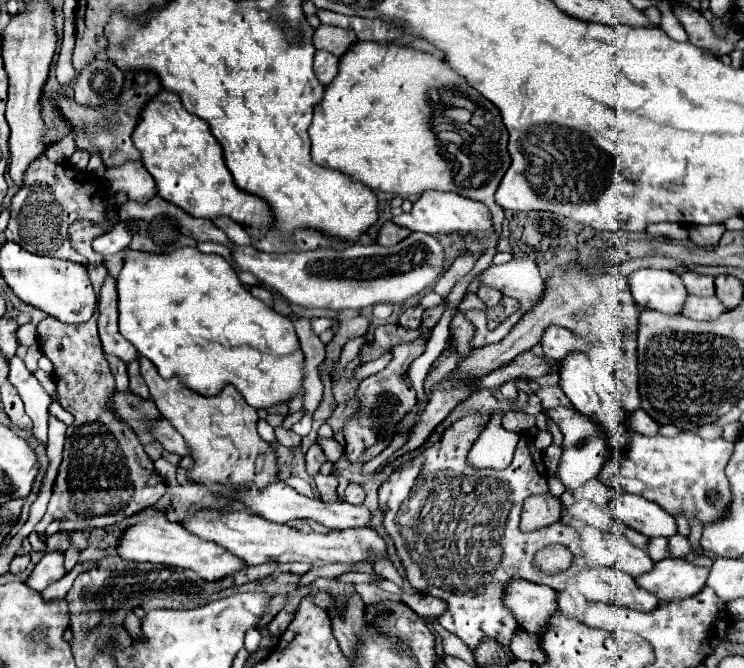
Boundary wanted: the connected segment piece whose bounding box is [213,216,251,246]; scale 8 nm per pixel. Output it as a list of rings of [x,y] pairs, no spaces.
[[[225,216],[215,218],[213,222],[215,222],[215,224],[229,236],[231,242],[235,242],[235,244],[243,244],[243,246],[249,246],[249,244],[251,244],[251,238],[249,238],[249,234],[245,232],[245,228],[243,228],[241,224],[237,224],[237,222],[233,222],[233,220],[225,218]]]

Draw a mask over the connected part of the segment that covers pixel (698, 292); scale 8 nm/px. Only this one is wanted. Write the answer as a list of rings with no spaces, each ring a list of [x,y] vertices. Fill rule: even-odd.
[[[683,270],[679,274],[679,278],[683,280],[689,294],[695,294],[695,296],[713,296],[715,294],[713,276],[709,276],[709,274],[697,274],[693,270]]]

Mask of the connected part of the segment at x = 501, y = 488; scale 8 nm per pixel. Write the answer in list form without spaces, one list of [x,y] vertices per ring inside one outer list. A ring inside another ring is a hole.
[[[485,412],[469,414],[457,420],[453,426],[449,426],[441,434],[441,440],[437,444],[423,450],[423,454],[427,456],[429,454],[443,456],[441,462],[437,462],[441,466],[439,468],[433,466],[435,472],[463,476],[467,482],[475,482],[481,488],[477,490],[479,494],[473,490],[475,502],[469,512],[447,514],[451,516],[451,528],[455,530],[445,530],[447,534],[445,548],[429,548],[429,512],[419,512],[419,498],[415,504],[407,504],[409,510],[407,514],[385,514],[383,526],[397,548],[409,584],[423,594],[447,600],[449,610],[439,618],[443,628],[457,634],[471,650],[475,650],[475,646],[483,636],[497,638],[505,646],[505,650],[509,650],[509,640],[517,624],[511,612],[501,602],[503,584],[513,576],[521,576],[539,584],[547,584],[555,590],[563,590],[565,580],[573,578],[579,570],[583,570],[587,566],[587,560],[583,558],[577,546],[575,530],[569,526],[535,532],[523,532],[519,528],[523,500],[531,494],[547,492],[547,470],[543,466],[543,452],[533,446],[533,440],[527,434],[519,434],[521,438],[515,448],[513,462],[505,470],[471,468],[467,464],[467,452],[471,450],[473,442],[479,438],[483,428],[489,424],[489,420],[491,416]],[[549,544],[563,544],[571,550],[573,554],[571,568],[557,574],[545,574],[535,568],[535,554]]]

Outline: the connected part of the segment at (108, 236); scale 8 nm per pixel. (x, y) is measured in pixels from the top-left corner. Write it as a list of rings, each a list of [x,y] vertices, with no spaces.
[[[119,222],[111,232],[105,232],[93,240],[93,250],[101,256],[113,256],[131,244],[131,230],[125,222]]]

